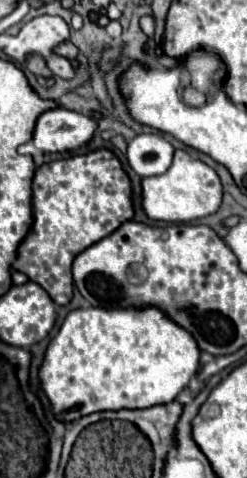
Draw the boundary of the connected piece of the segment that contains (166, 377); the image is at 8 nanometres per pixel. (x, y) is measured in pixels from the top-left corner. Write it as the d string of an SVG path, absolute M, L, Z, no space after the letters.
M77 308L71 310L65 318L65 322L61 324L57 336L51 340L49 348L47 348L47 356L45 362L39 370L39 378L43 384L43 390L53 406L53 414L57 418L61 418L63 422L73 422L79 420L87 414L93 412L101 412L101 410L121 410L121 408L151 408L157 404L167 404L173 402L179 392L183 392L189 386L189 380L199 372L199 358L201 358L201 350L195 344L195 338L189 332L183 332L183 328L179 328L179 324L175 324L173 320L167 320L167 316L163 316L163 312L159 312L159 308Z

